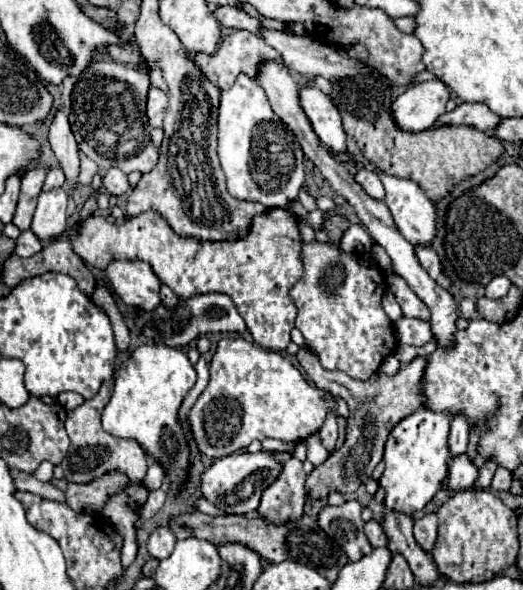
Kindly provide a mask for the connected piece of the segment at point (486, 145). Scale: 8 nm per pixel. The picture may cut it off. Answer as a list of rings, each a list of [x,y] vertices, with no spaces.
[[[375,69],[373,73],[357,73],[357,77],[343,77],[341,81],[335,81],[329,97],[341,113],[347,137],[355,141],[365,159],[389,175],[419,183],[431,201],[439,201],[459,181],[479,173],[503,153],[499,139],[469,125],[445,125],[445,129],[437,129],[437,125],[433,125],[419,133],[403,131],[393,121],[391,113],[393,87],[389,79]]]

